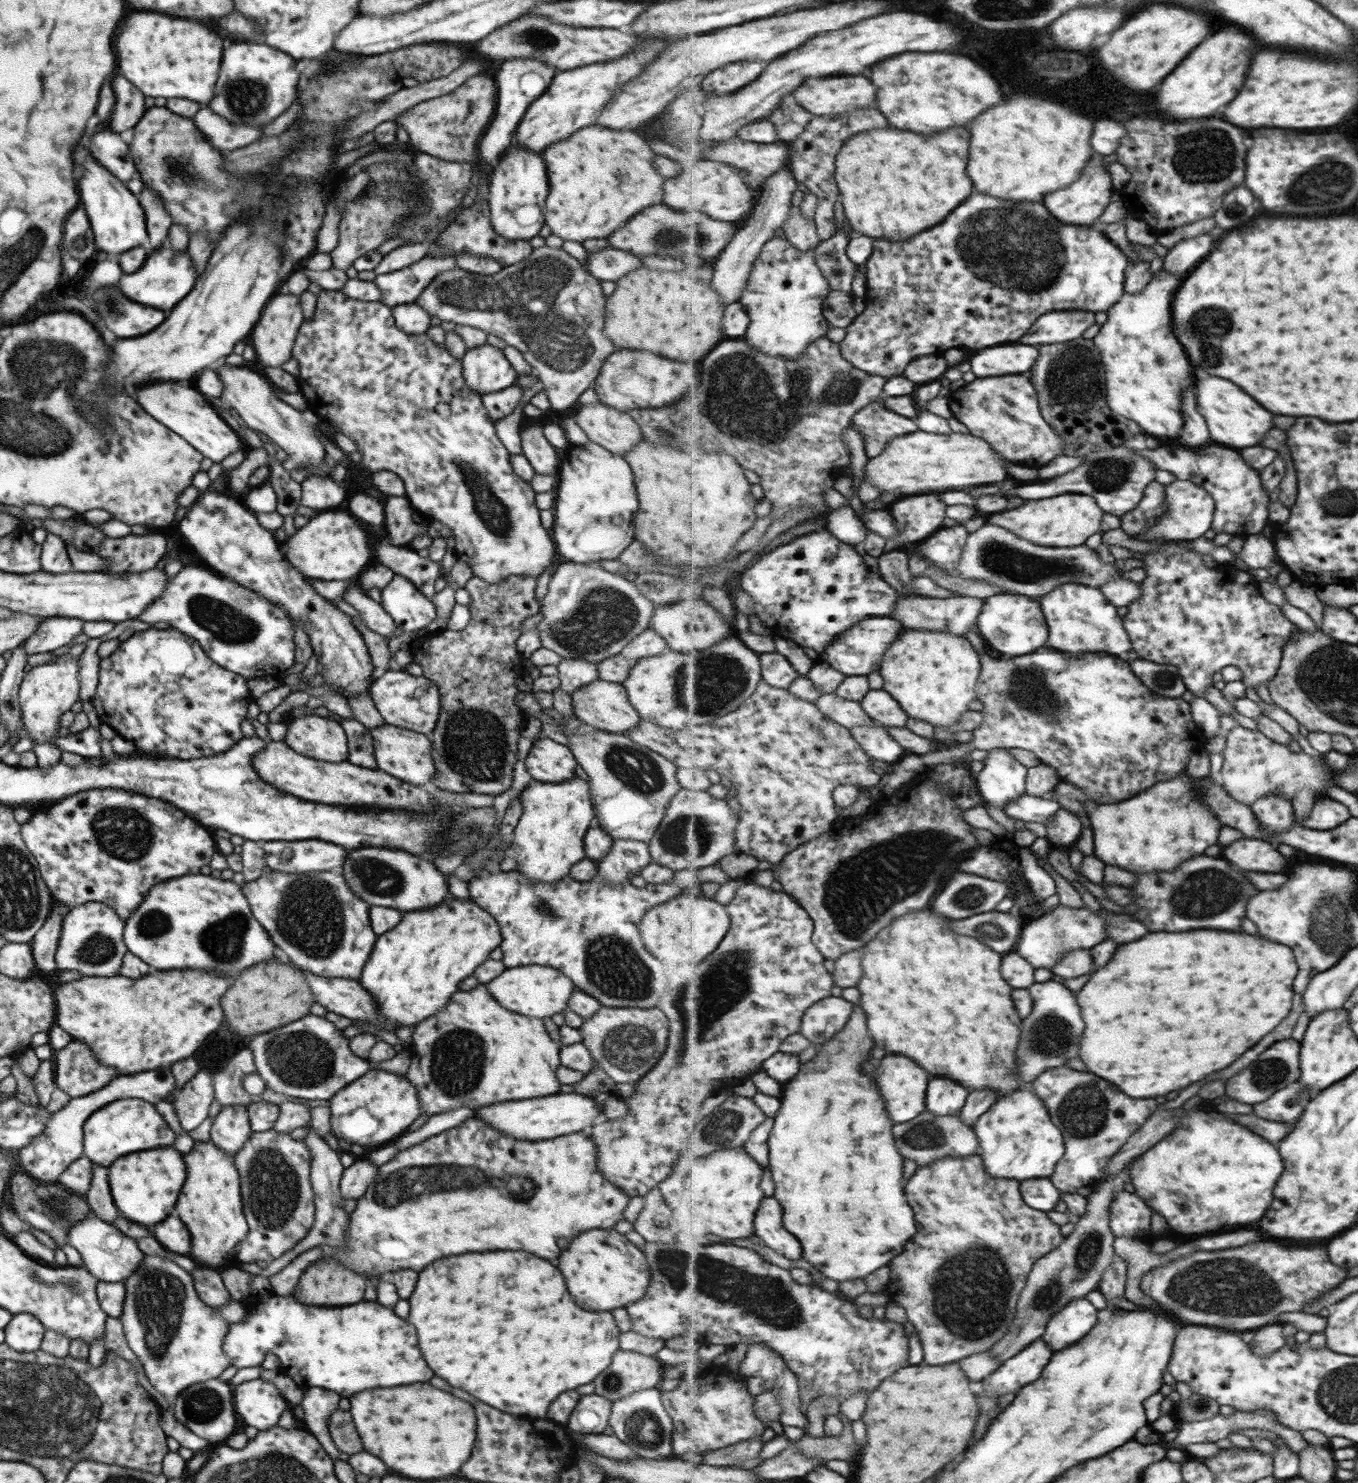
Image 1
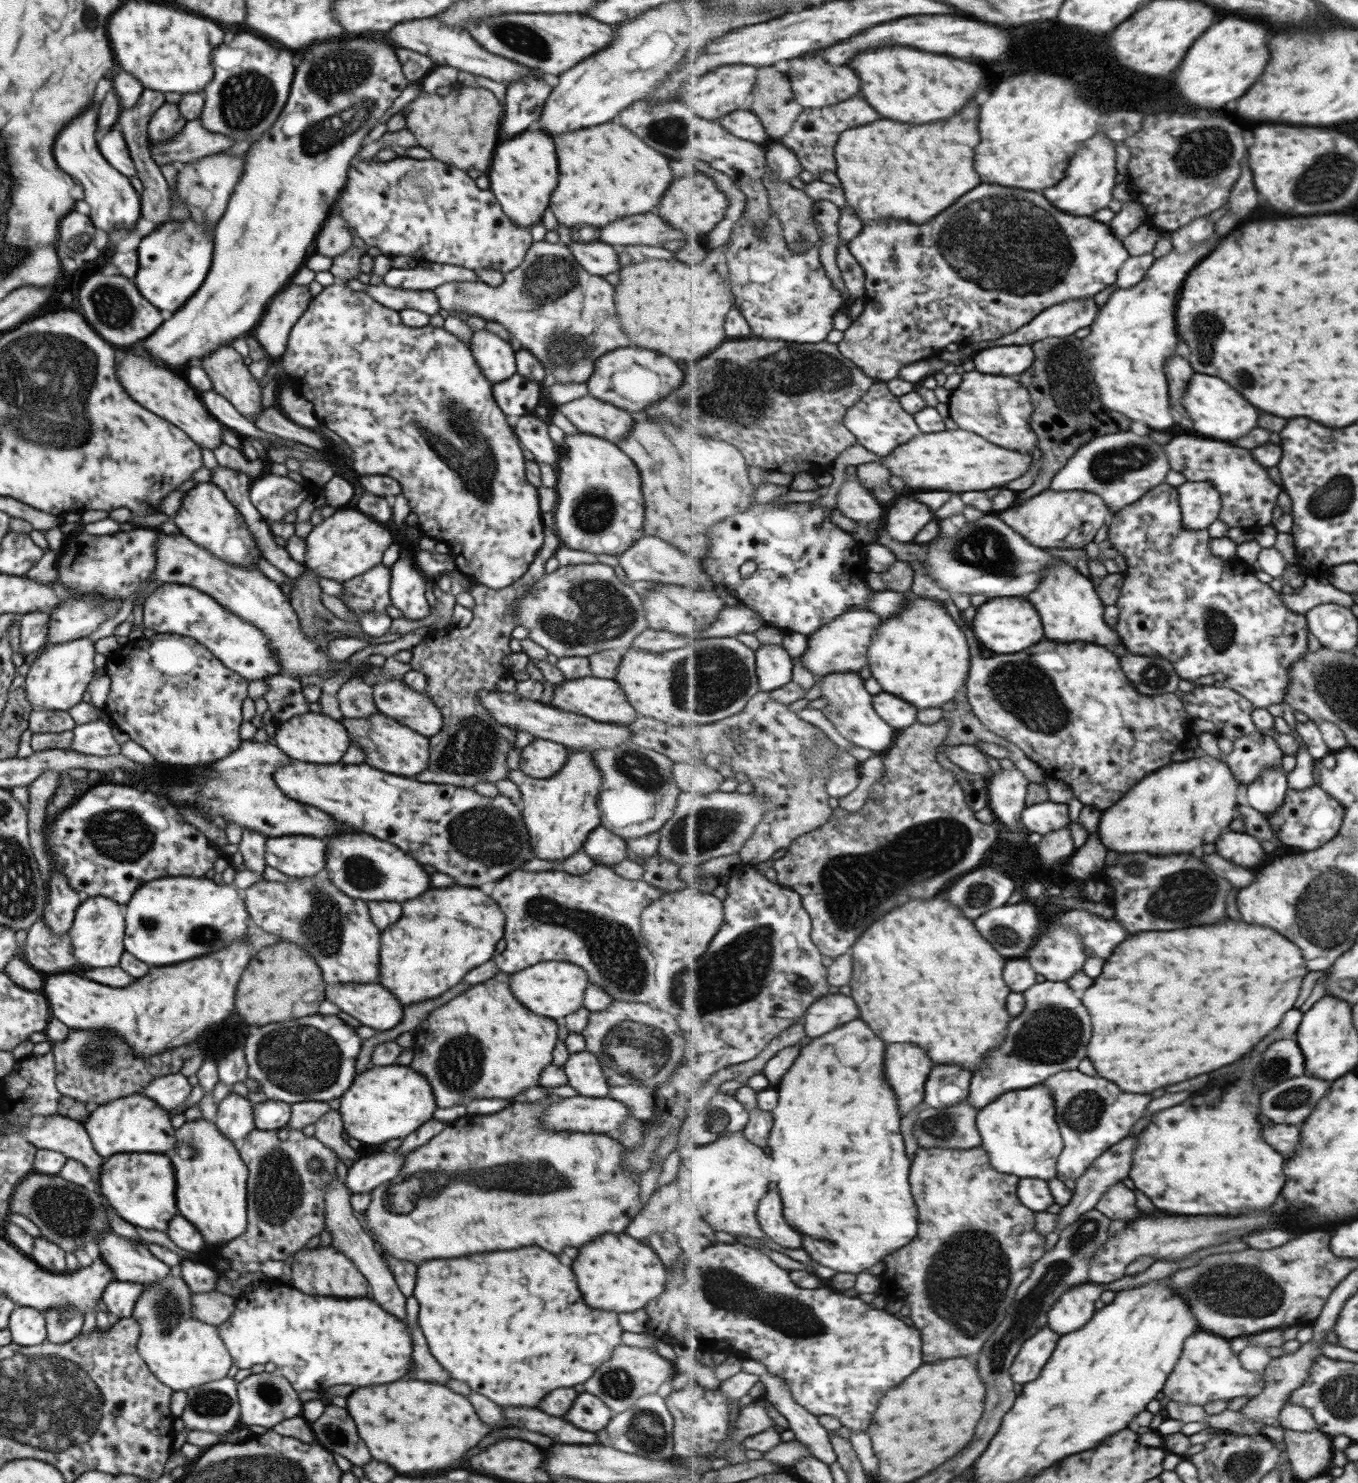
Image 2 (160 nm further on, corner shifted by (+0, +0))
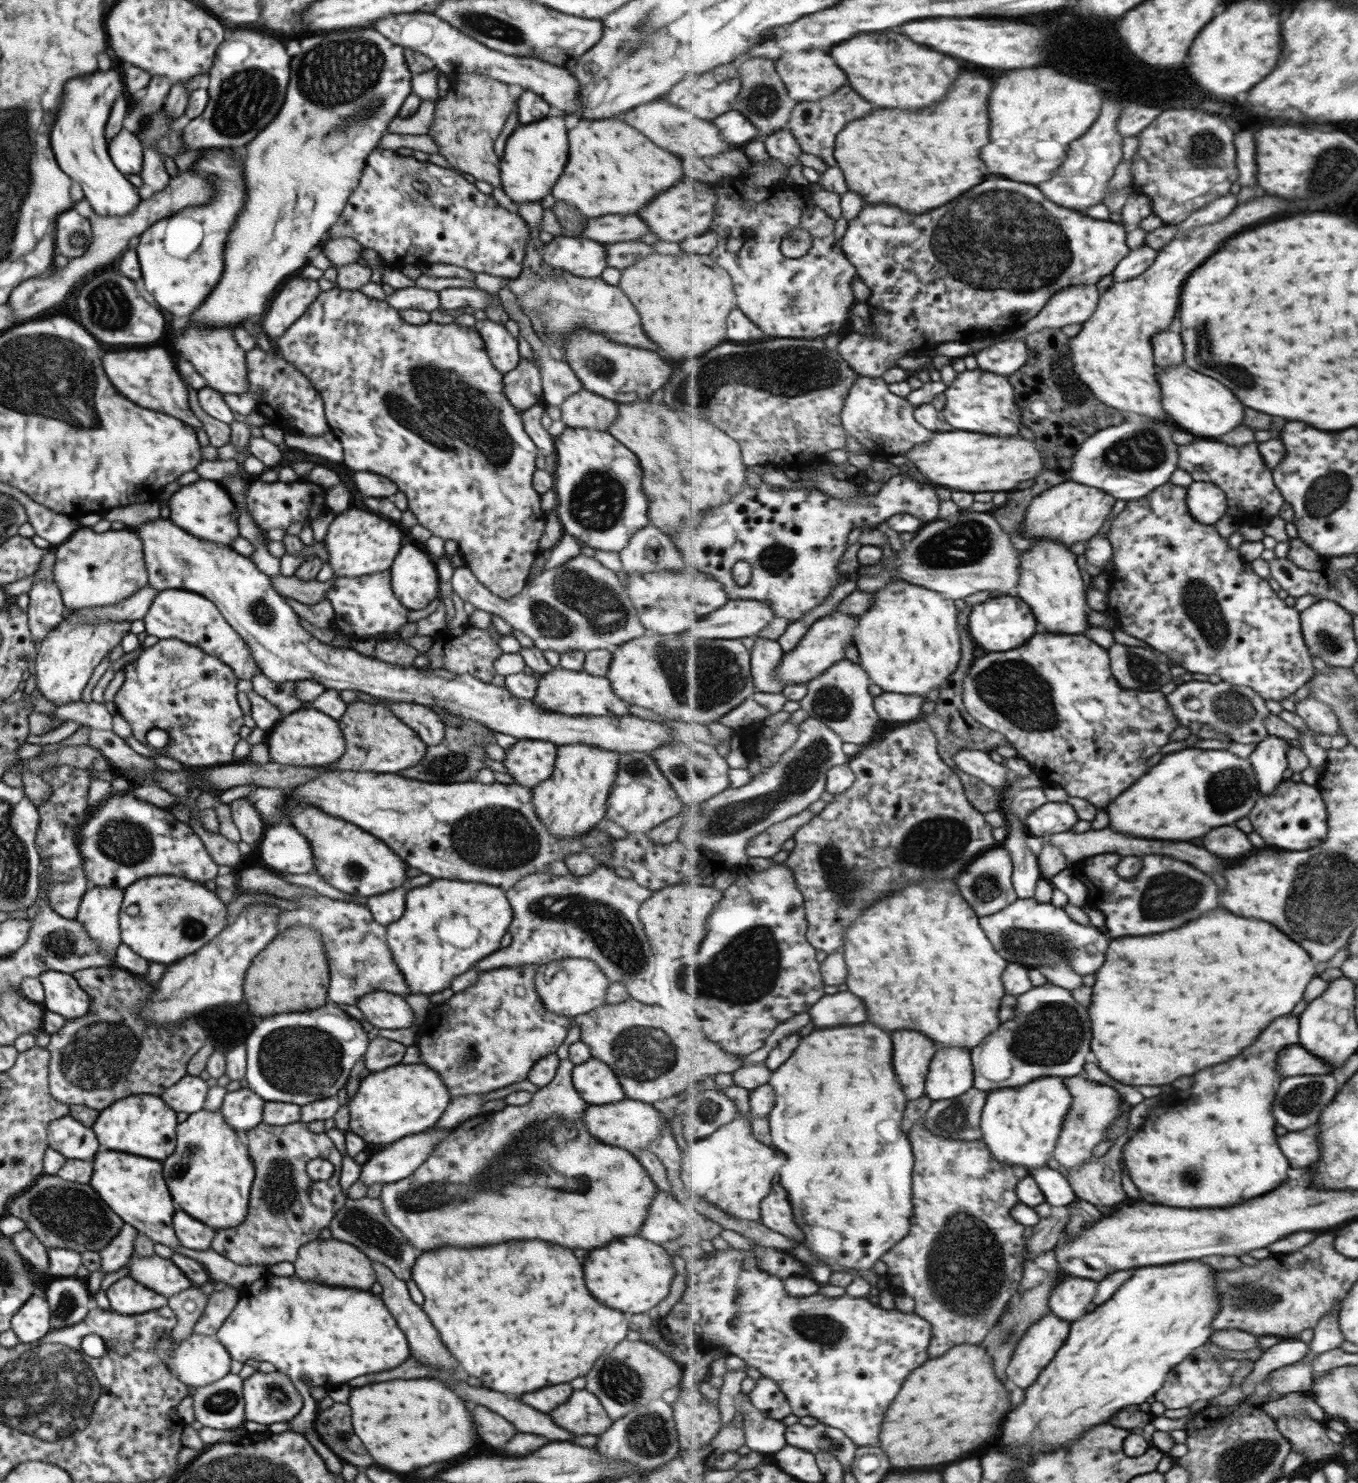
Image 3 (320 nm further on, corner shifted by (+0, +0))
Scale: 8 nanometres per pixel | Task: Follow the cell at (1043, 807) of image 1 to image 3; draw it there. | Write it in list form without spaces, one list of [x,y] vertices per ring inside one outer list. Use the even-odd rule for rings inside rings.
[[[1047,802],[1032,812],[1025,820],[1030,834],[1038,837],[1071,830],[1079,822],[1078,812],[1065,802]]]

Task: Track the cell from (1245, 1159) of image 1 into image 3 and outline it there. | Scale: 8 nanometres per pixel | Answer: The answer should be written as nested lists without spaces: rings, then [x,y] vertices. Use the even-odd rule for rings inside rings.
[[[1283,1016],[1275,1020],[1275,1024],[1271,1024],[1271,1028],[1267,1028],[1267,1032],[1263,1032],[1243,1056],[1197,1072],[1193,1076],[1193,1088],[1175,1094],[1179,1100],[1191,1098],[1193,1106],[1171,1106],[1169,1112],[1167,1108],[1159,1108],[1159,1112],[1151,1116],[1151,1122],[1141,1126],[1130,1140],[1122,1143],[1126,1169],[1143,1200],[1177,1208],[1225,1208],[1267,1194],[1287,1180],[1291,1164],[1277,1142],[1273,1100],[1283,1082],[1283,1076],[1277,1070],[1278,1058],[1289,1044],[1299,1044],[1299,1022],[1297,1016]],[[1165,1124],[1171,1124],[1173,1132],[1165,1132]]]

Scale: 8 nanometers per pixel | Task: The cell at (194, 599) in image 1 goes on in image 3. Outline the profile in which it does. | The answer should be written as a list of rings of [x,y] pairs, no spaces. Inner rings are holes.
[[[186,589],[161,590],[153,599],[150,609],[142,618],[144,633],[158,639],[177,639],[195,645],[208,656],[217,658],[234,672],[237,680],[250,681],[257,674],[255,665],[246,642],[227,624],[217,607],[204,596]]]

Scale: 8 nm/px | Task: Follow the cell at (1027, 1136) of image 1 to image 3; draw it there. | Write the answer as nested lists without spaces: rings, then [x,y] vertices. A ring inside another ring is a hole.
[[[1043,1077],[1021,1088],[991,1091],[982,1114],[983,1140],[999,1162],[1027,1166],[1030,1172],[1047,1168],[1047,1160],[1058,1147],[1073,1102],[1074,1096],[1064,1083],[1064,1077]]]

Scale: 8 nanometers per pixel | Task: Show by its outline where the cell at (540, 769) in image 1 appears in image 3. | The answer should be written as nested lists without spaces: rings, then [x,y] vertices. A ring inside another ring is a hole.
[[[516,740],[511,748],[505,749],[505,758],[502,760],[504,772],[507,773],[514,783],[523,787],[531,788],[546,780],[553,772],[555,760],[555,746],[547,744],[543,740]]]

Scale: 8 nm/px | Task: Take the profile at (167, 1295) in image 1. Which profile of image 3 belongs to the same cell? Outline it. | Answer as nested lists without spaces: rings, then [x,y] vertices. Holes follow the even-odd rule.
[[[192,1332],[185,1340],[174,1342],[169,1334],[164,1334],[156,1340],[154,1349],[166,1369],[185,1386],[205,1386],[214,1383],[229,1373],[231,1358],[225,1347],[215,1336],[205,1336]]]

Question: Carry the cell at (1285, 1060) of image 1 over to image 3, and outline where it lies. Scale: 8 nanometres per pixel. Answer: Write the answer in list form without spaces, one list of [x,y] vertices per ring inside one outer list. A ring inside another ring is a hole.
[[[1293,1044],[1291,1048],[1283,1051],[1278,1058],[1279,1070],[1283,1076],[1299,1076],[1299,1074],[1331,1074],[1333,1068],[1325,1064],[1325,1060],[1319,1060],[1313,1056],[1310,1050],[1307,1050],[1301,1044]]]

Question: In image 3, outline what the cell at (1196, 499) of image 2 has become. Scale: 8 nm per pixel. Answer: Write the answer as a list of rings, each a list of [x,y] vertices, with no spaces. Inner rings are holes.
[[[1205,481],[1191,483],[1187,504],[1195,520],[1208,525],[1217,524],[1230,510],[1227,493],[1218,484]]]

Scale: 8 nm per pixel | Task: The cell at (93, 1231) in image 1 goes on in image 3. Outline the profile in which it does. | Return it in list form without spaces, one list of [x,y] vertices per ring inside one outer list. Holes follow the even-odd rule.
[[[132,1253],[127,1264],[129,1265],[127,1276],[166,1298],[192,1286],[183,1272],[167,1258],[155,1254],[141,1257]]]

